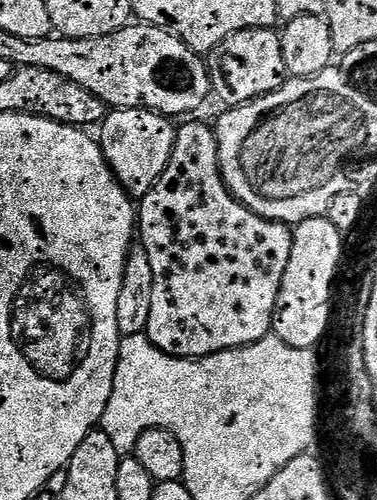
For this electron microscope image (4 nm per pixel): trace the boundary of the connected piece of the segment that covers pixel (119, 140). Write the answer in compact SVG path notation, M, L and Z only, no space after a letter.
M121 107L109 110L103 123L99 124L98 142L104 159L108 162L108 168L123 187L124 192L133 200L143 199L146 193L150 193L150 189L154 189L158 177L162 177L162 173L170 161L170 153L174 153L176 128L177 124L169 116L161 115L159 111L148 111L144 107Z

